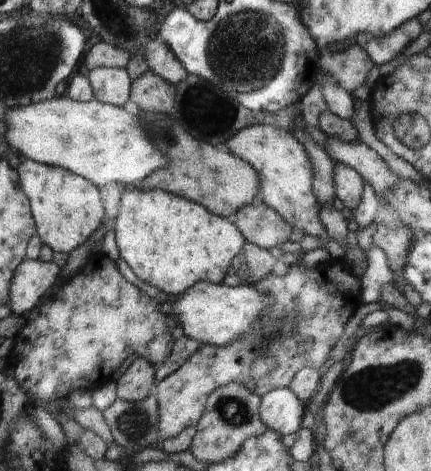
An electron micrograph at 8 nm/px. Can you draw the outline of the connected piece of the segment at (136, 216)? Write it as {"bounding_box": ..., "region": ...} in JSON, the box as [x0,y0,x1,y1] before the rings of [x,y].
{"bounding_box":[114,187,245,294],"region":[[[125,187],[121,193],[119,213],[114,226],[116,242],[120,258],[132,268],[136,276],[144,282],[156,286],[166,294],[182,294],[194,282],[208,281],[214,284],[222,283],[226,276],[226,268],[230,266],[232,258],[243,251],[245,235],[238,230],[230,218],[215,215],[200,203],[181,196],[170,194],[162,189],[146,191],[138,187]]]}

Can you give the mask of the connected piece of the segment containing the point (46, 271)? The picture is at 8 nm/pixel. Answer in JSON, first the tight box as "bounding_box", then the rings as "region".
{"bounding_box":[10,260,62,317],"region":[[[36,260],[25,261],[24,265],[17,268],[12,278],[12,288],[10,289],[11,314],[17,317],[22,317],[28,314],[29,311],[36,308],[38,304],[44,299],[45,294],[60,278],[62,268],[58,267],[56,263],[50,261],[49,263]]]}

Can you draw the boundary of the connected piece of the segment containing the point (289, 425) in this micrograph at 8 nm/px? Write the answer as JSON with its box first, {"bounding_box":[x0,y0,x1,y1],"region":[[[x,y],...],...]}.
{"bounding_box":[261,386,306,434],"region":[[[289,386],[278,387],[261,397],[261,421],[280,434],[294,434],[298,431],[305,411],[306,405]]]}

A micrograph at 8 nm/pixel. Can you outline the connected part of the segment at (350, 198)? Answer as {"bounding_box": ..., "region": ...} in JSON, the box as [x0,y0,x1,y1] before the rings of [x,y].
{"bounding_box":[333,162,364,210],"region":[[[335,162],[333,185],[335,195],[346,208],[352,210],[358,207],[364,192],[364,181],[357,170],[350,165]]]}

